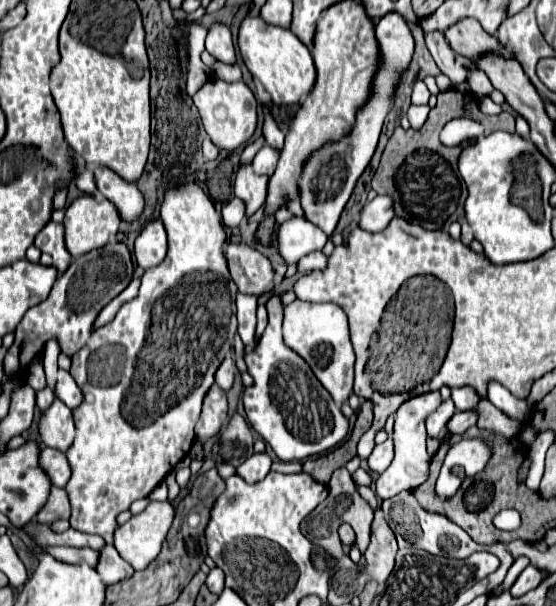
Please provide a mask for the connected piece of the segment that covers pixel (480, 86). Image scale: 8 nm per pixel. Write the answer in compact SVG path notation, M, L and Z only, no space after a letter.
M475 71L475 73L471 73L471 75L467 77L467 83L469 83L471 91L477 93L477 95L489 95L489 91L493 89L491 83L489 83L489 77L485 77L483 71Z

